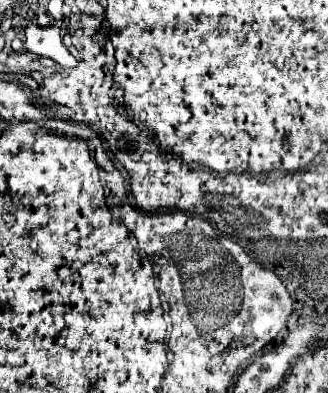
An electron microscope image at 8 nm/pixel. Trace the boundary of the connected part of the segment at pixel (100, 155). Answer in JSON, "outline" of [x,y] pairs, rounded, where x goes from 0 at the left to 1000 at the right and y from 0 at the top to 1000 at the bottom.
{"outline":[[[293,349],[280,361],[287,377],[287,405],[293,415],[299,417],[305,430],[314,430],[317,425],[338,425],[341,412],[332,407],[332,402],[323,394],[323,384],[317,382],[311,372],[311,361],[299,349]]]}

